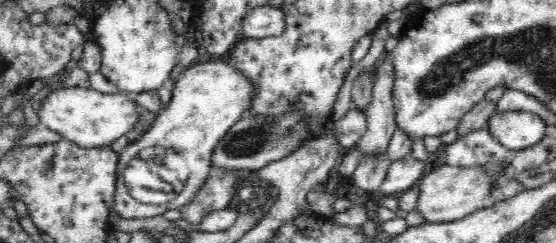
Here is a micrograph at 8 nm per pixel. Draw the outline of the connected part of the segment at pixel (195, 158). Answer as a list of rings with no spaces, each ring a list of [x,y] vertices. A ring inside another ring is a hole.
[[[226,60],[220,62],[207,61],[189,66],[182,72],[172,89],[170,102],[166,106],[161,106],[152,126],[144,132],[140,140],[129,142],[118,154],[118,164],[116,164],[116,190],[114,192],[114,204],[112,209],[122,218],[148,218],[160,216],[167,210],[179,209],[190,204],[202,188],[211,171],[211,156],[218,142],[224,138],[224,134],[234,126],[238,120],[243,118],[250,111],[250,102],[254,98],[254,85],[252,81],[234,66],[228,65]],[[160,146],[162,148],[172,148],[176,154],[180,154],[190,166],[190,175],[185,187],[180,194],[161,205],[148,204],[135,199],[124,182],[124,168],[126,164],[140,152],[143,148]]]

